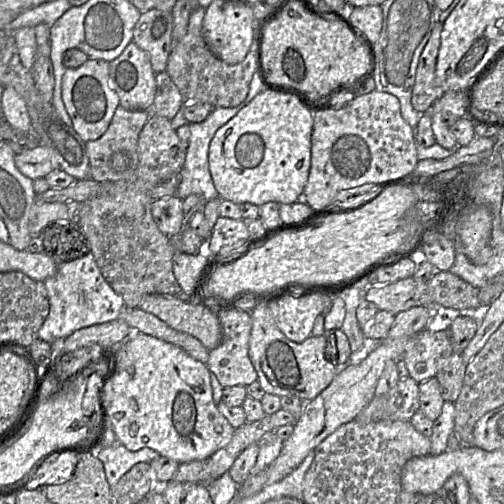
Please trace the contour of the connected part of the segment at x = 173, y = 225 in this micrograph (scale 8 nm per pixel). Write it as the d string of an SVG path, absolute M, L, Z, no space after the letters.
M162 197L151 204L151 213L159 230L171 237L183 230L183 200L173 197Z

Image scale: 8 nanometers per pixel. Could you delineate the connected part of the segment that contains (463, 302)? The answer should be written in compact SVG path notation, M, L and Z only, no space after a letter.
M435 271L427 281L416 281L413 277L398 280L384 286L374 286L367 289L365 300L373 303L380 311L393 315L416 306L426 306L430 309L449 307L460 310L461 316L473 316L479 322L479 315L484 315L486 308L481 307L479 289L473 287L450 271Z

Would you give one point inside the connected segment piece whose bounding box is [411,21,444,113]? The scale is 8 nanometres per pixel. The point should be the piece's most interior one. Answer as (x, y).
(426, 91)

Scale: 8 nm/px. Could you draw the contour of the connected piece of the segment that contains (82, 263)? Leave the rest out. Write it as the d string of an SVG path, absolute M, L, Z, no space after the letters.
M90 251L79 259L57 265L56 273L44 281L50 310L38 331L38 339L52 343L79 329L119 318L125 302L105 280Z

